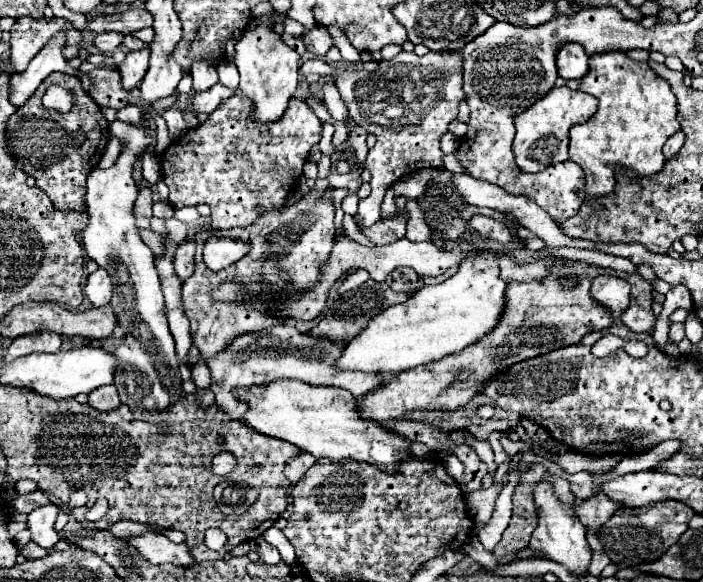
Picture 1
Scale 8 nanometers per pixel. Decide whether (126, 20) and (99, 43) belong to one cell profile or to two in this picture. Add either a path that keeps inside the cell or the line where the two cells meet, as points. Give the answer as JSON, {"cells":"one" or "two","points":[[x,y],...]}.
{"cells":"two","points":[[97,36],[101,34],[108,34],[109,32],[115,32],[115,34],[122,34],[124,37]]}

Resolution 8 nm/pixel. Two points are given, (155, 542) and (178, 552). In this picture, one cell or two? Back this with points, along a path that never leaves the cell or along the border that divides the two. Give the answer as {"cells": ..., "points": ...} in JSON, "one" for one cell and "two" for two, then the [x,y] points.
{"cells":"one","points":[[167,549]]}

